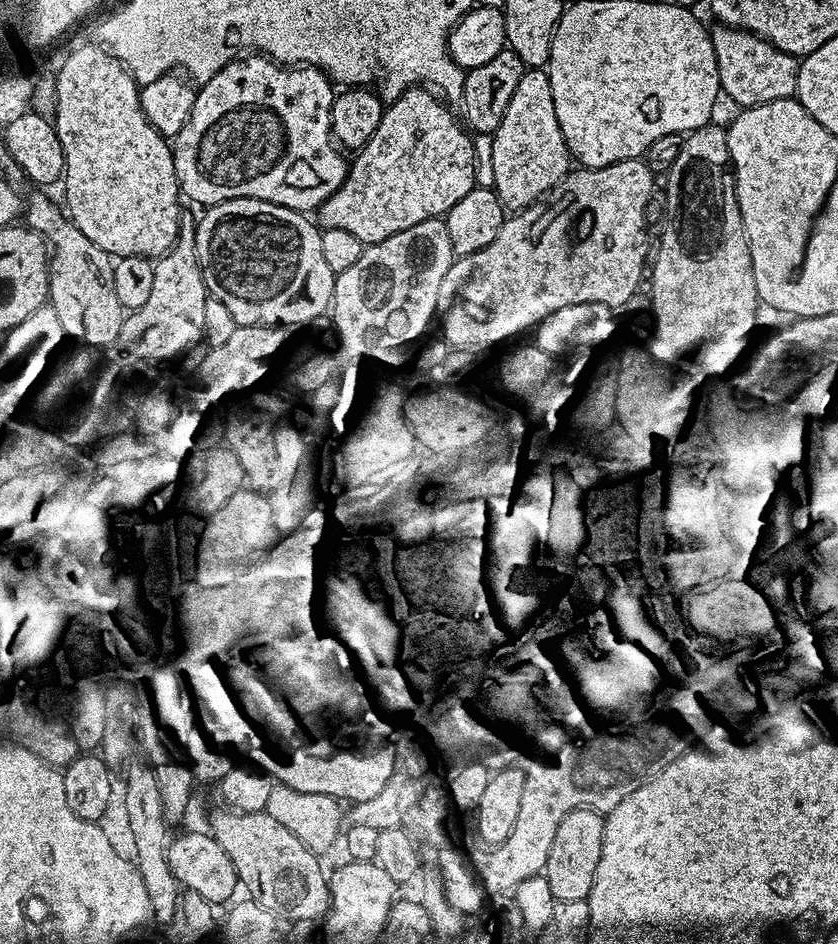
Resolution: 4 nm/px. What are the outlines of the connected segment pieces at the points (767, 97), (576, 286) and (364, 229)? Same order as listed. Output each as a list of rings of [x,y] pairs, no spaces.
[[[716,26],[711,29],[714,58],[718,62],[720,90],[725,97],[729,96],[741,109],[753,108],[766,102],[786,100],[796,95],[798,86],[797,57],[789,52],[778,50],[769,40],[755,36],[741,28]]]
[[[639,159],[614,162],[605,168],[577,167],[575,170],[569,171],[563,182],[552,189],[543,203],[529,204],[528,207],[521,208],[515,214],[509,215],[505,219],[502,230],[498,230],[498,238],[494,238],[494,242],[490,242],[490,246],[482,246],[482,250],[478,250],[474,254],[456,256],[450,270],[446,270],[446,278],[442,282],[442,290],[440,291],[438,321],[440,320],[441,326],[444,327],[443,343],[452,350],[461,348],[461,353],[464,354],[475,353],[477,350],[491,349],[491,344],[512,340],[515,336],[522,335],[523,332],[531,333],[537,324],[541,324],[547,316],[554,314],[554,310],[562,310],[566,306],[578,306],[582,302],[602,302],[616,310],[619,309],[619,304],[627,305],[632,297],[637,295],[639,288],[636,287],[639,286],[640,279],[643,276],[645,279],[646,261],[650,256],[647,224],[648,199],[652,196],[652,172],[644,163],[643,159]]]
[[[428,86],[407,88],[397,100],[391,101],[391,103],[385,107],[384,113],[382,114],[382,122],[378,122],[378,130],[374,130],[373,136],[370,137],[370,142],[366,142],[366,146],[355,153],[356,161],[353,159],[351,163],[349,163],[348,173],[342,182],[342,186],[338,186],[338,190],[334,190],[334,194],[330,194],[330,198],[326,198],[321,202],[318,209],[318,215],[320,215],[320,220],[318,219],[319,227],[321,229],[333,228],[334,230],[347,230],[350,234],[354,234],[354,238],[358,238],[367,246],[382,242],[386,238],[400,233],[402,230],[410,230],[410,226],[418,226],[418,222],[447,217],[448,211],[450,211],[457,202],[462,202],[462,198],[466,198],[466,194],[470,194],[472,188],[477,187],[476,146],[473,137],[470,135],[469,129],[458,119],[458,116],[458,121],[456,121],[455,114],[447,107],[451,108]]]

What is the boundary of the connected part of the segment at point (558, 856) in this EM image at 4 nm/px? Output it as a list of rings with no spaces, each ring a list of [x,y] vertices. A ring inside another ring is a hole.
[[[575,808],[558,822],[554,842],[550,842],[550,858],[546,858],[542,873],[550,886],[550,894],[554,894],[557,901],[587,900],[598,874],[598,858],[602,858],[604,822],[605,817],[593,808]]]

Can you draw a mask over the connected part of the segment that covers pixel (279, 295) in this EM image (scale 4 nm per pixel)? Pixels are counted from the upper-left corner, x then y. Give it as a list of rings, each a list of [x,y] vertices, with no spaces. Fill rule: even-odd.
[[[245,196],[237,200],[227,200],[221,204],[211,205],[205,212],[208,213],[196,224],[196,261],[200,267],[200,273],[204,279],[204,286],[208,295],[218,298],[218,302],[222,302],[228,307],[236,325],[254,327],[256,325],[291,326],[290,324],[303,324],[302,326],[308,326],[329,311],[332,295],[334,294],[336,273],[330,270],[330,265],[326,263],[326,257],[322,255],[321,229],[313,221],[312,225],[305,213],[295,212],[293,208],[287,208],[286,206],[278,206],[274,202],[255,200]]]

